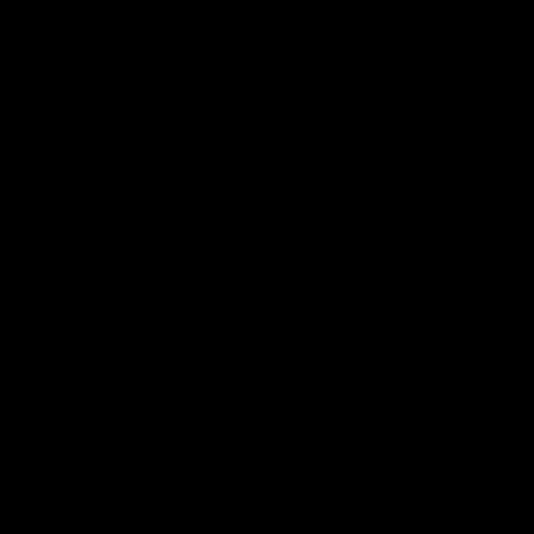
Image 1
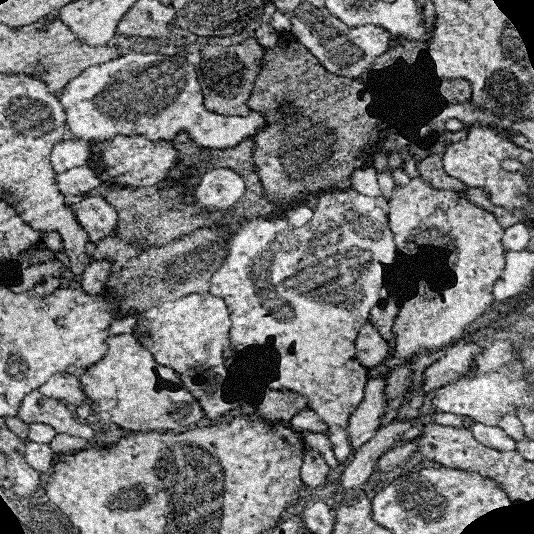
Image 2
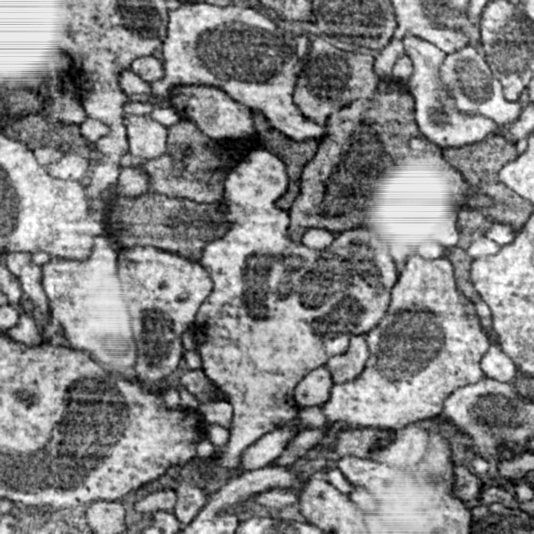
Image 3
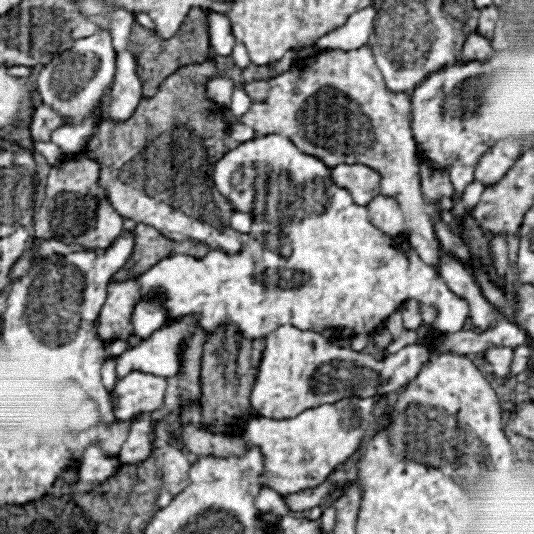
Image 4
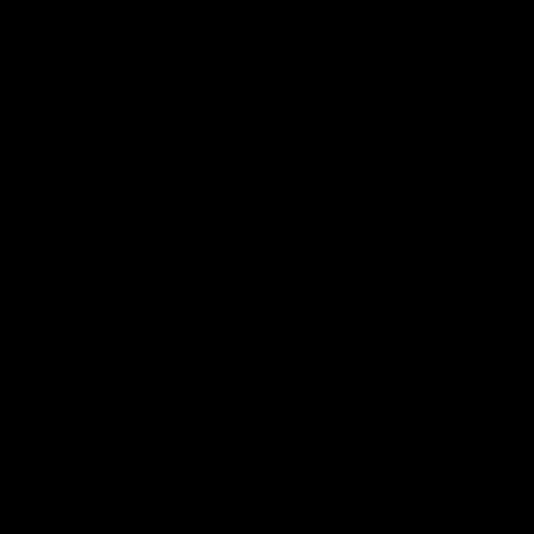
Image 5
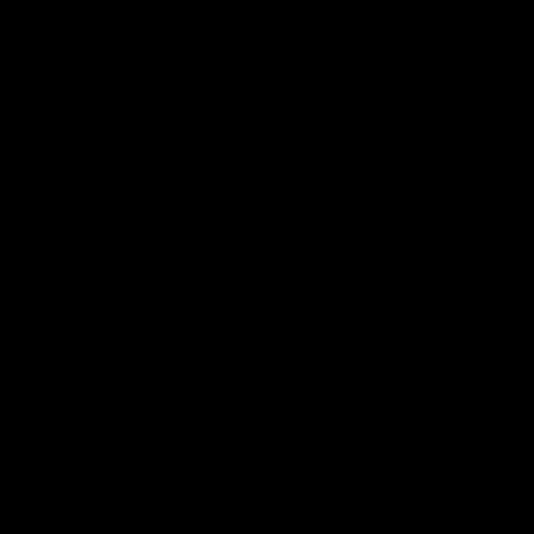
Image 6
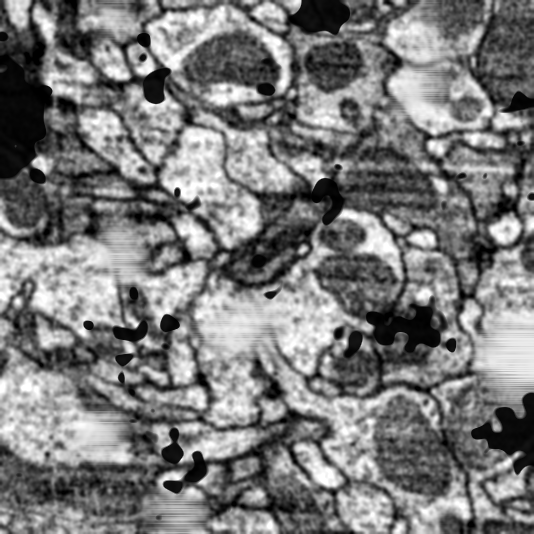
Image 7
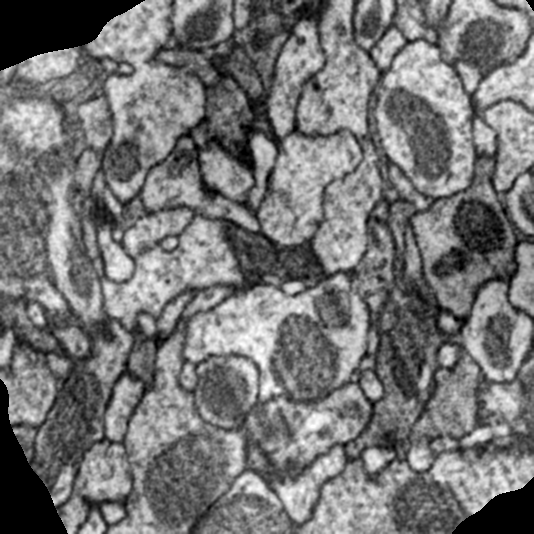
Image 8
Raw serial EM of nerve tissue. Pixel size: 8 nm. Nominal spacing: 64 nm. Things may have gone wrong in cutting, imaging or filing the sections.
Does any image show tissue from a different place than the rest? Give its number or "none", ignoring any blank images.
none

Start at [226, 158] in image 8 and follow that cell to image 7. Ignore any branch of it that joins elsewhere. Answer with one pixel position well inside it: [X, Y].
[169, 256]

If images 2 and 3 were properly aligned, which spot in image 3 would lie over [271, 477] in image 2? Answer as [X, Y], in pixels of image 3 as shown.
[165, 450]

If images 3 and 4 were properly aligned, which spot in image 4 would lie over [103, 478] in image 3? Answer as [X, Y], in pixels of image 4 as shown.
[484, 422]

